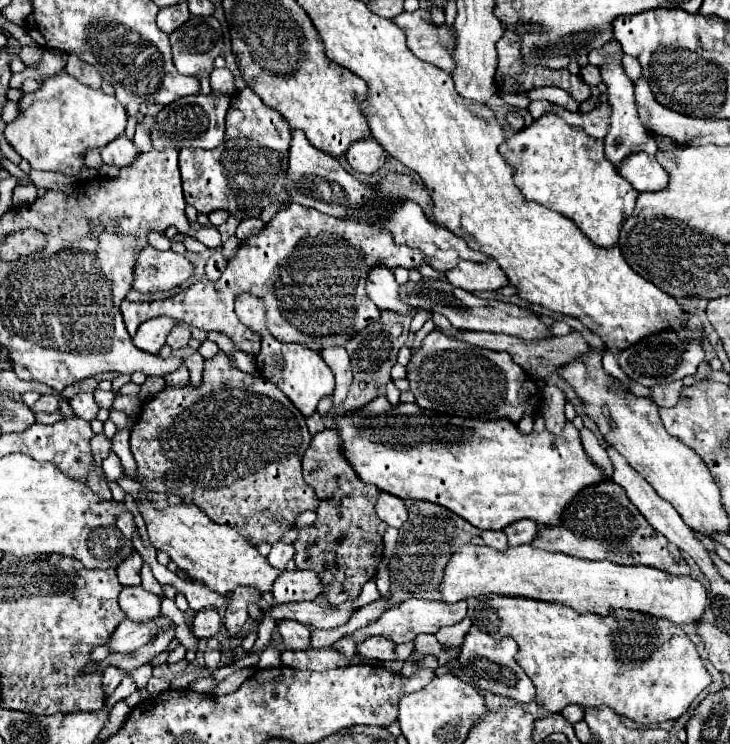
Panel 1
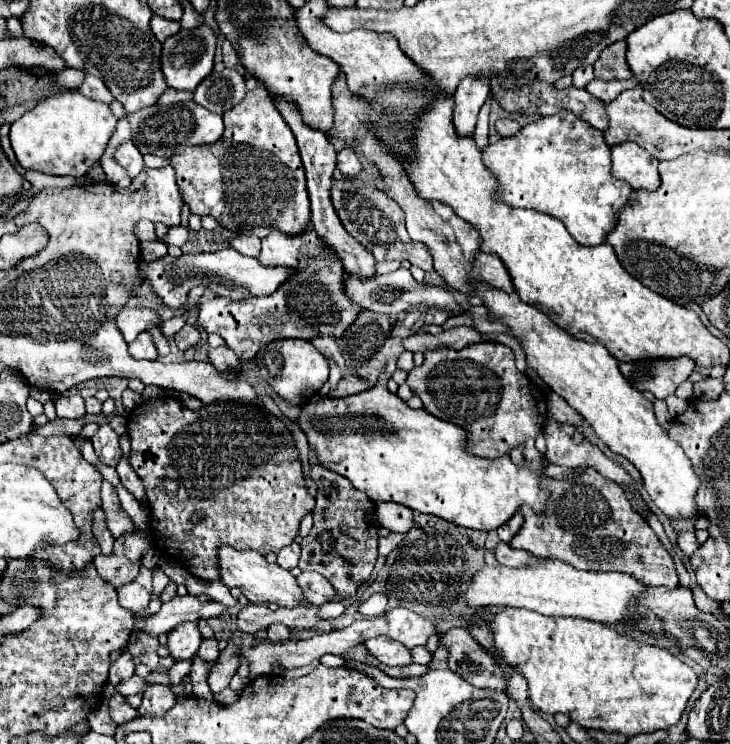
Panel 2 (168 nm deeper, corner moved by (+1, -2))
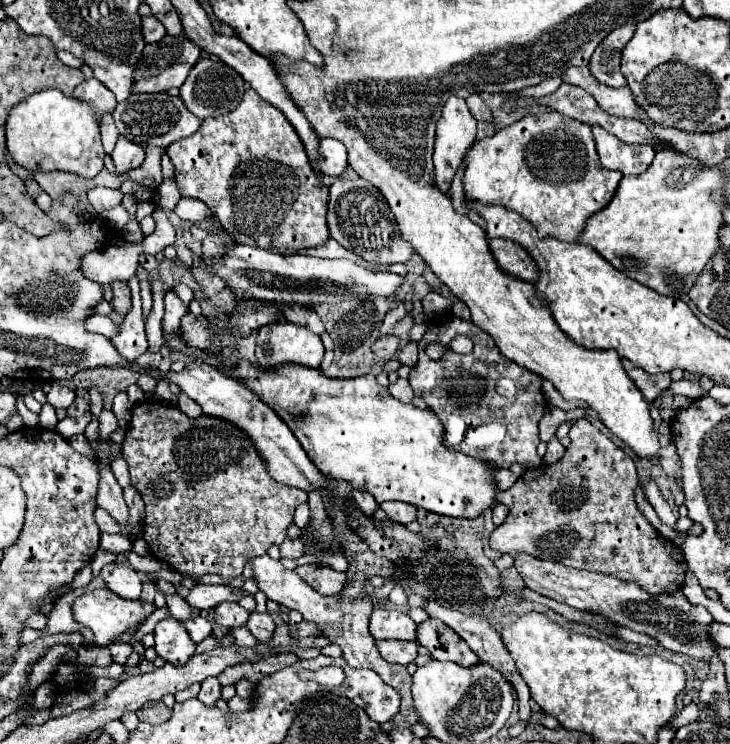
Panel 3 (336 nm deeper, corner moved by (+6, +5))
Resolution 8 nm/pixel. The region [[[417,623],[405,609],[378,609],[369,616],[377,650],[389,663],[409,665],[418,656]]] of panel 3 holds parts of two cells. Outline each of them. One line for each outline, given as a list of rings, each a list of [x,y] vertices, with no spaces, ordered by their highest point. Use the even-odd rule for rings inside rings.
[[[375,608],[369,616],[369,631],[375,640],[416,641],[417,627],[417,623],[409,617],[405,609]]]
[[[378,639],[375,640],[377,650],[389,663],[409,665],[418,656],[416,641],[402,642],[402,640]]]

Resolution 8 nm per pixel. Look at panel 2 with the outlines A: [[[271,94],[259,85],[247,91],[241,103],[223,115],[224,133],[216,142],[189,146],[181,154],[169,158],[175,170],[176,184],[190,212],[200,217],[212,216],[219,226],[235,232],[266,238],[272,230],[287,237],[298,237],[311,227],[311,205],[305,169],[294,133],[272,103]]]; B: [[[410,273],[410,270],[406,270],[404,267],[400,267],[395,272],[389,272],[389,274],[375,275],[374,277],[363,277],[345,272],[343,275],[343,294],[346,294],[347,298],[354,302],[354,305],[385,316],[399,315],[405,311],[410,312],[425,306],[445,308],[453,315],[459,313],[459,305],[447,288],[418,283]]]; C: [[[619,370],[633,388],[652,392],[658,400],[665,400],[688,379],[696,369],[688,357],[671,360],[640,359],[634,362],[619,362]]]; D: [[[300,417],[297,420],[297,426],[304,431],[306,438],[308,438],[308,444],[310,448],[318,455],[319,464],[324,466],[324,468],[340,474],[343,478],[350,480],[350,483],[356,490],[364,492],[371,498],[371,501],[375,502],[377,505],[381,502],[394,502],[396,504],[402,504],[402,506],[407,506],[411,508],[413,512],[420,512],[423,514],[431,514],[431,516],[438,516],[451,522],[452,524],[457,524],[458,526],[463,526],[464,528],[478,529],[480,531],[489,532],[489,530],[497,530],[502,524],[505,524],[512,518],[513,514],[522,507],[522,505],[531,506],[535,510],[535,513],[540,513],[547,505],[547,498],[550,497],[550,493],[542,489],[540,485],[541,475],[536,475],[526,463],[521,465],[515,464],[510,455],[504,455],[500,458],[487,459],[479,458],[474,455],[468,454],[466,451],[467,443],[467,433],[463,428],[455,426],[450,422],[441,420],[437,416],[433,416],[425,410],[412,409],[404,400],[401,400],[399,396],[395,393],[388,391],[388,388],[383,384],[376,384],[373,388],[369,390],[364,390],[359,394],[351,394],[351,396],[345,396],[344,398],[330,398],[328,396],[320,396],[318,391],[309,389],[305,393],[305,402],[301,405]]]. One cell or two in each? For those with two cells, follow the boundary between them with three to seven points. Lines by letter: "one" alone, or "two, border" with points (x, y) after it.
A: one
B: one
C: one
D: one

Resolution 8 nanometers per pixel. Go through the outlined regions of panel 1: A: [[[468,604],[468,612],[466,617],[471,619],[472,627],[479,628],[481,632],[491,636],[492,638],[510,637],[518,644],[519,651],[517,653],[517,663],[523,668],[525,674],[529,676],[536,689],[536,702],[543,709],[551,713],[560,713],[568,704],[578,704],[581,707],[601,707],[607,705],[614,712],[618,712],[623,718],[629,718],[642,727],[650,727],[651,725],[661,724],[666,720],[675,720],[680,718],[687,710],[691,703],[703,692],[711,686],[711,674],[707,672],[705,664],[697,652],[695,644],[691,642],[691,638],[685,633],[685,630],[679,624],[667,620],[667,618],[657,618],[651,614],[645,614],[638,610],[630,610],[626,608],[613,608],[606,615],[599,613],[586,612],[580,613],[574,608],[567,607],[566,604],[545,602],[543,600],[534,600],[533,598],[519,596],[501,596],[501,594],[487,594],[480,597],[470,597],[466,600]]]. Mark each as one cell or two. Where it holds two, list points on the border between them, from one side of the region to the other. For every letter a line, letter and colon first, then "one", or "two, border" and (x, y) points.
A: one

